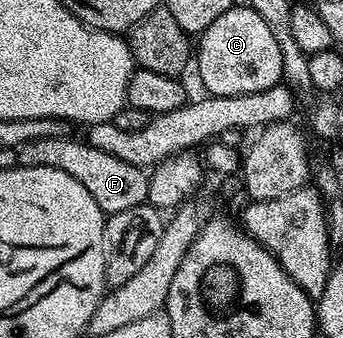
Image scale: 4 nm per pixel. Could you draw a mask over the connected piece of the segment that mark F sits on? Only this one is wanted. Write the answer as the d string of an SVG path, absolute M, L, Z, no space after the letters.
M34 138L18 150L19 167L50 166L70 174L70 178L78 178L78 182L90 190L90 198L98 202L105 214L130 210L130 206L138 206L147 201L149 173L145 169L130 166L130 162L122 162L122 158L114 158L114 154L106 154L103 150L94 150L94 146L83 139L76 139Z

